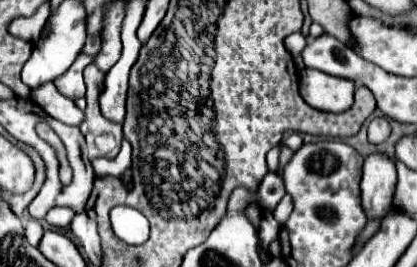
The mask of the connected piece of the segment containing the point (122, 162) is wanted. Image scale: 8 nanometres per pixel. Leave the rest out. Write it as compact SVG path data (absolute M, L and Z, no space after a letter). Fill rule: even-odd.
M123 139L121 151L115 159L95 159L93 161L95 171L125 171L127 167L131 167L131 143L127 139Z

